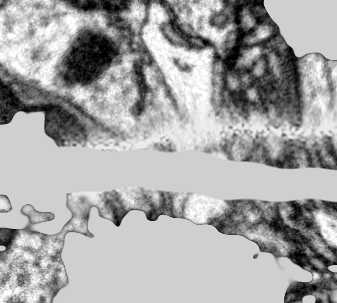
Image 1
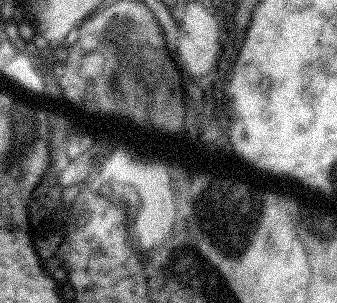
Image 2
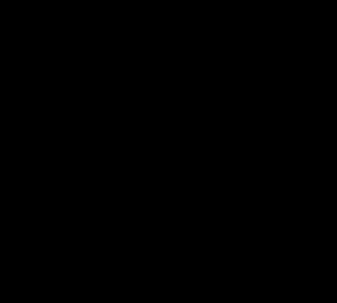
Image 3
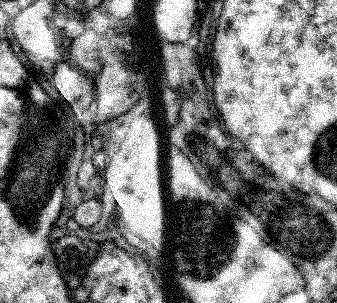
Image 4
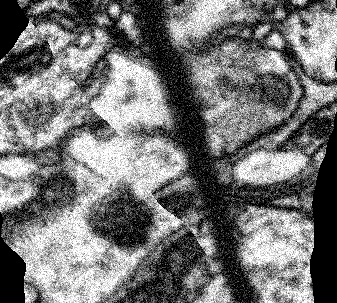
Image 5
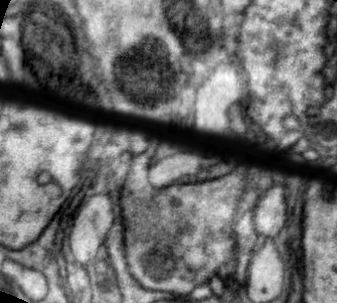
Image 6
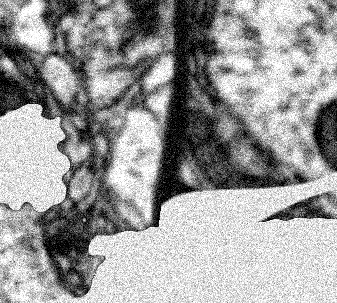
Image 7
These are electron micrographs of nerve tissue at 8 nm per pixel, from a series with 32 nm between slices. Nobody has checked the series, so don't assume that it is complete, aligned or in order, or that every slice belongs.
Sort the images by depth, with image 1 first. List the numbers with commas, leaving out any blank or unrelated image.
1, 5, 6, 2, 7, 4

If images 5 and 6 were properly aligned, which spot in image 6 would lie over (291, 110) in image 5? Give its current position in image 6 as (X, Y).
(134, 267)

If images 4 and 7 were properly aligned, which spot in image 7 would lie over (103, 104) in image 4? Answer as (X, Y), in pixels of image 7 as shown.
(92, 94)

